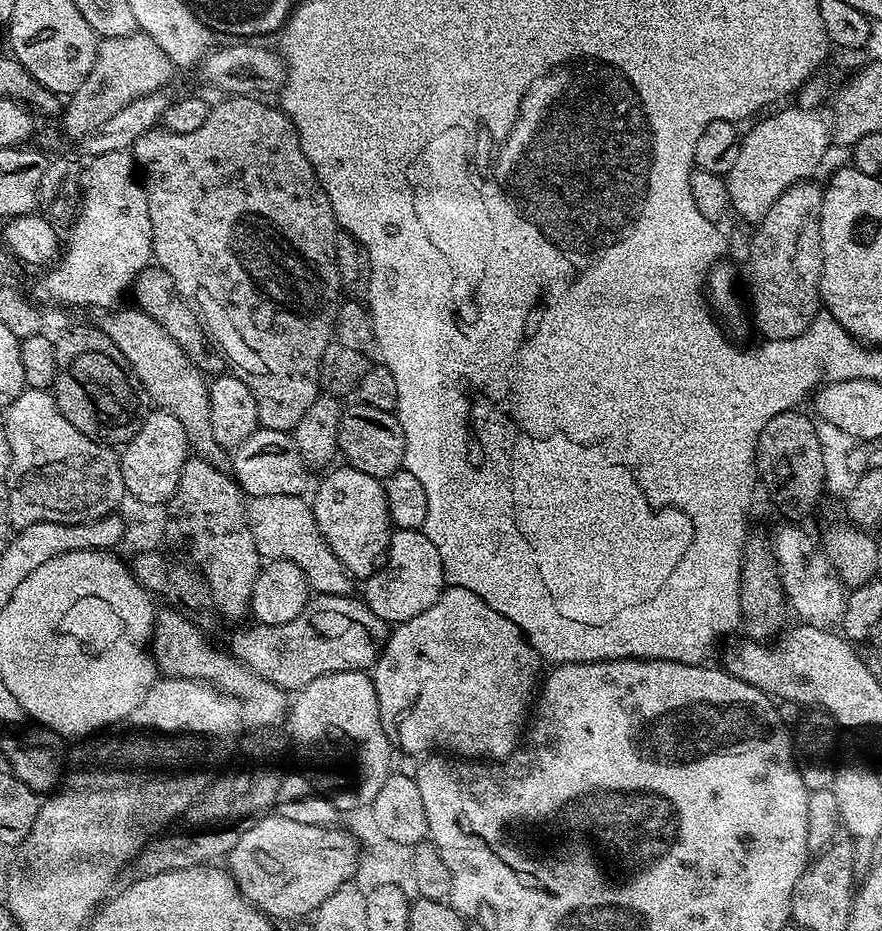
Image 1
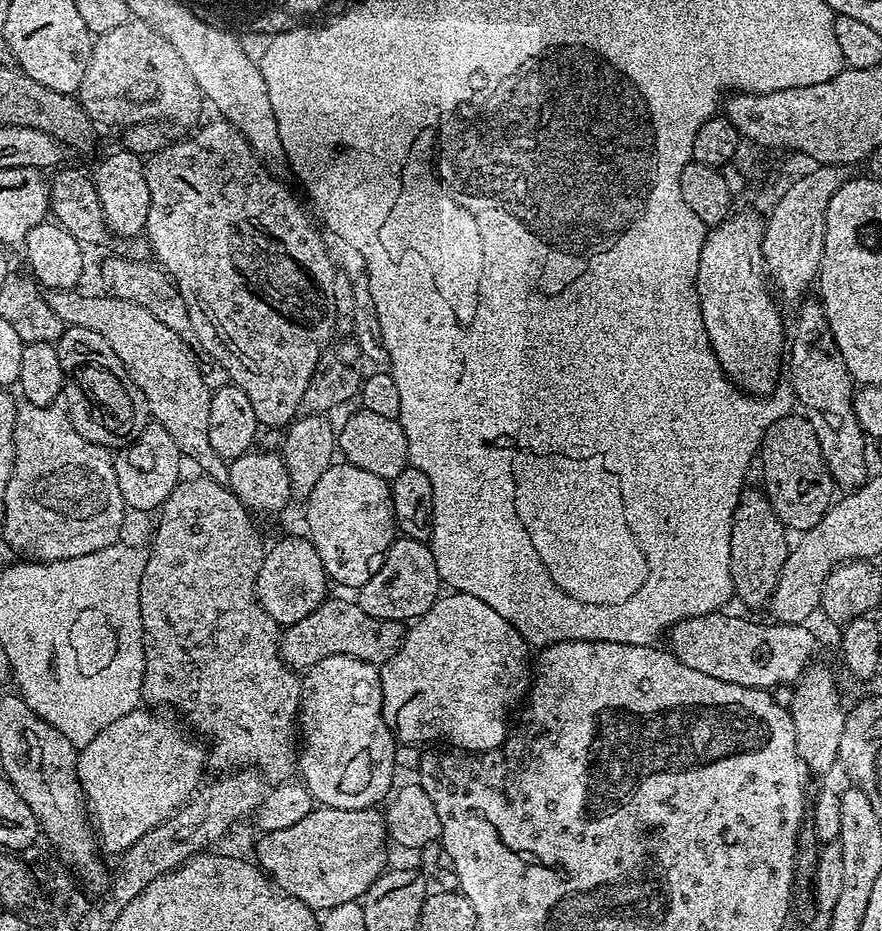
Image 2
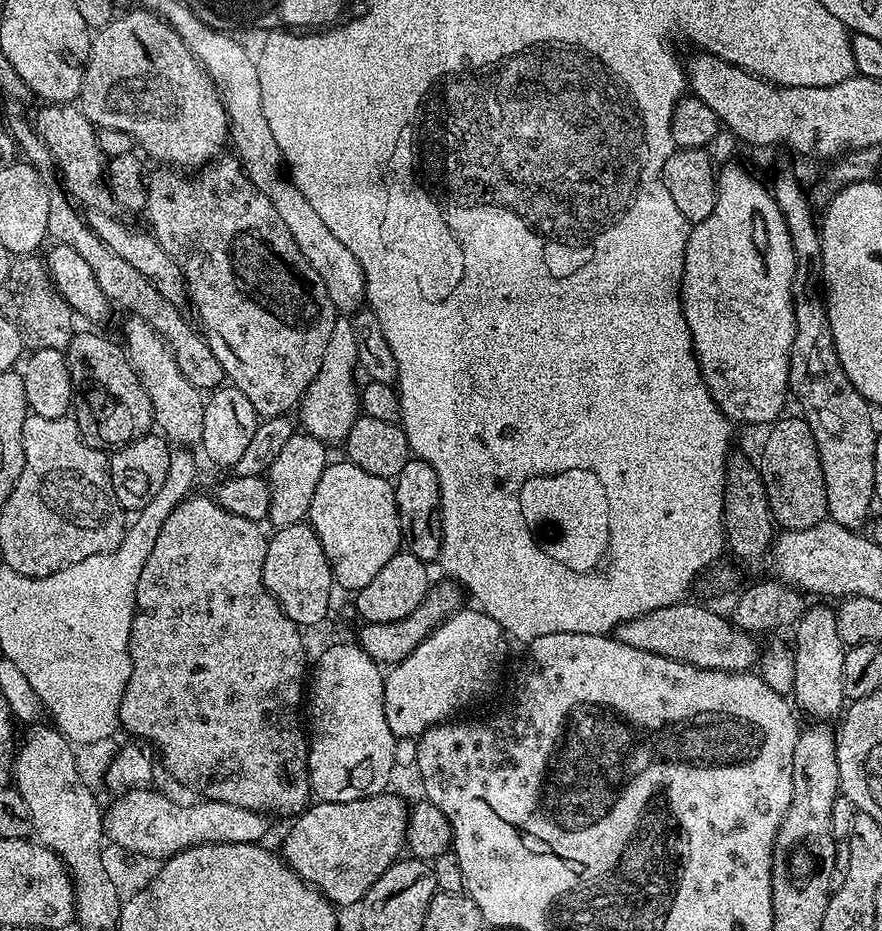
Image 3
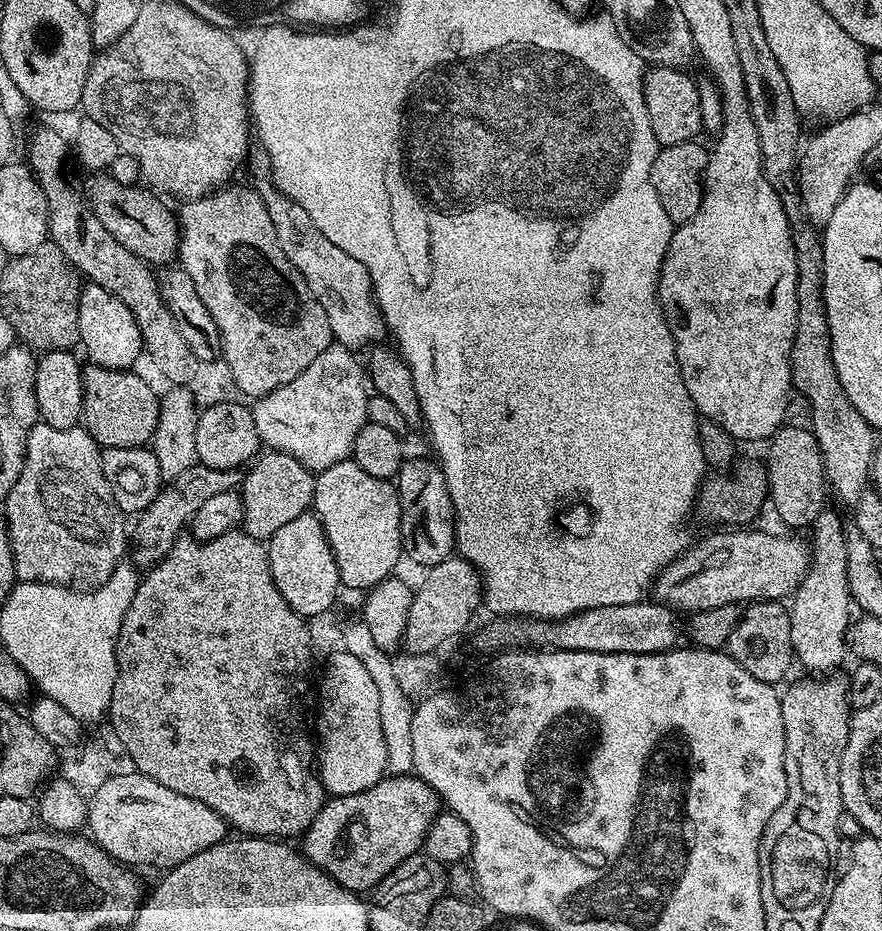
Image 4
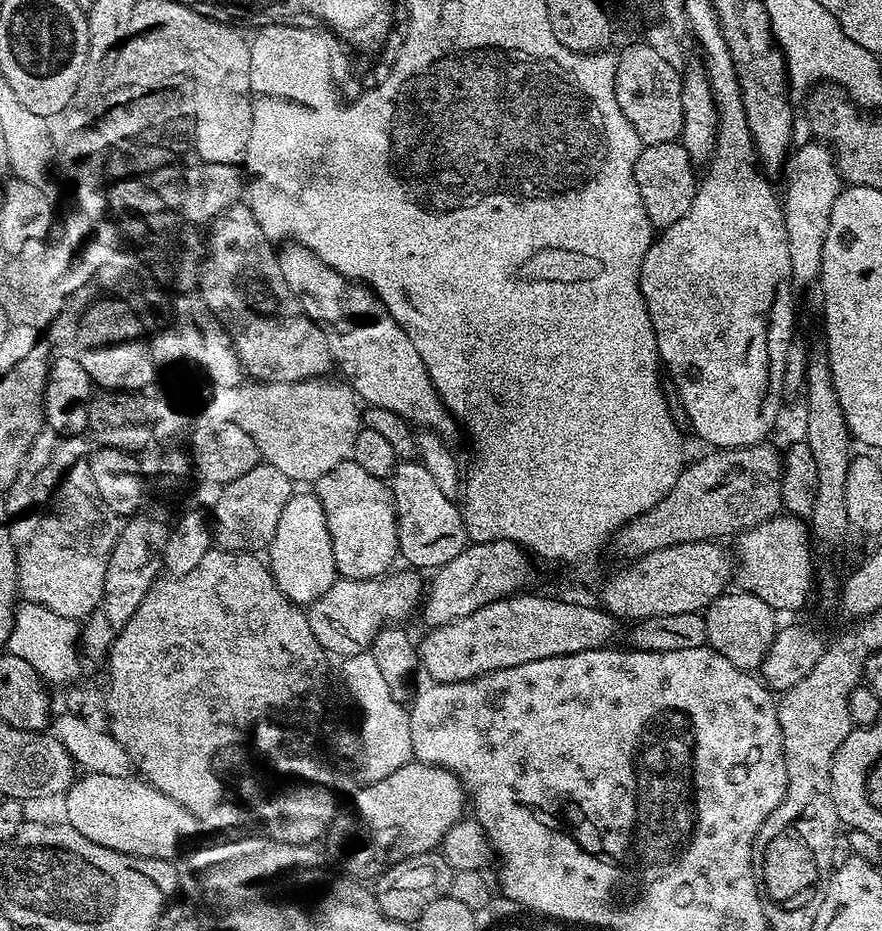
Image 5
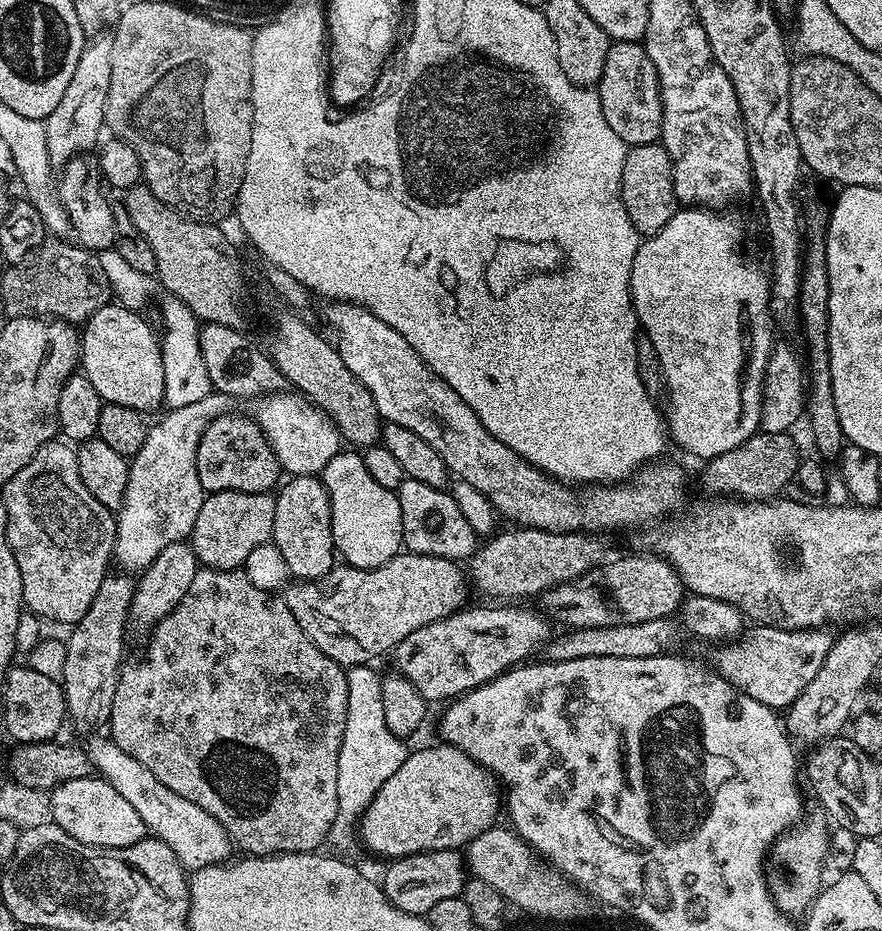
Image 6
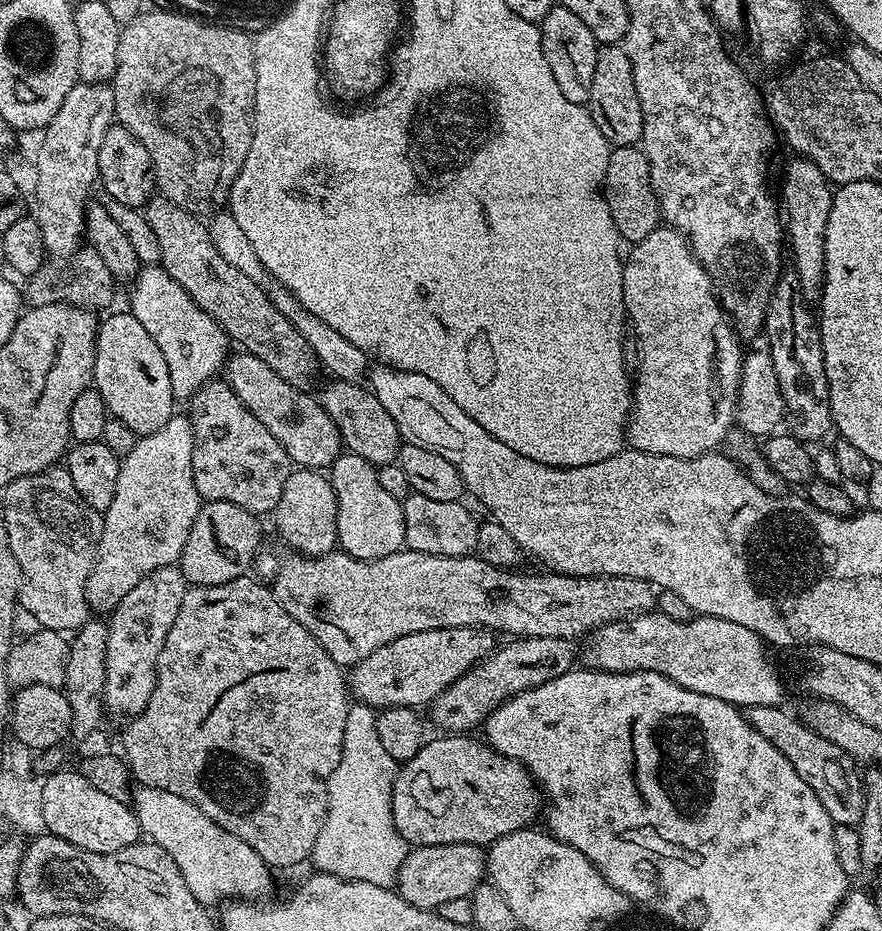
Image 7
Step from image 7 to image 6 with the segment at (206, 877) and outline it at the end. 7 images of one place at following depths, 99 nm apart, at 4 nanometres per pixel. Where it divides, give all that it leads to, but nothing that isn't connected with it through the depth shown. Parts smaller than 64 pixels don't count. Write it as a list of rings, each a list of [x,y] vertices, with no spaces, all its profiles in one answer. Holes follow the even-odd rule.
[[[93,735],[84,748],[99,779],[114,786],[114,790],[118,790],[118,794],[122,794],[122,798],[126,798],[134,810],[138,810],[145,829],[155,839],[166,842],[185,869],[195,870],[211,864],[223,864],[233,855],[234,845],[228,831],[213,816],[206,814],[202,806],[194,806],[194,802],[182,798],[182,794],[174,794],[170,786],[162,786],[162,782],[158,782],[158,778],[154,778],[154,774],[150,774],[142,762],[122,750],[111,737],[100,735]]]

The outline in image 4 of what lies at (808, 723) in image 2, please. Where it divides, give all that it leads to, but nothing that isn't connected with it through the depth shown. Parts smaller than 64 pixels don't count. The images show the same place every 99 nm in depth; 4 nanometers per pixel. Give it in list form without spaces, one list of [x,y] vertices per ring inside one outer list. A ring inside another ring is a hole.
[[[825,510],[818,514],[818,518],[812,523],[810,529],[810,559],[808,572],[802,578],[795,592],[790,597],[788,608],[790,620],[790,642],[792,643],[792,655],[805,668],[808,674],[832,674],[846,656],[846,637],[850,615],[848,608],[853,607],[852,595],[848,589],[848,542],[846,539],[846,527],[844,520],[836,512]]]

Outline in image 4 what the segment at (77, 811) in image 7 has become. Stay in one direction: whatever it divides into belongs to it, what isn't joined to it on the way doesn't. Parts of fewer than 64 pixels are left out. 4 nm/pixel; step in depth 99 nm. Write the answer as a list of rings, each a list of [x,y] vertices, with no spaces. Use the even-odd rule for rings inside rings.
[[[135,770],[127,771],[101,779],[104,781],[97,786],[92,800],[90,796],[87,801],[87,831],[92,831],[91,839],[107,856],[137,869],[167,870],[194,858],[194,854],[202,854],[202,850],[224,843],[230,825],[206,802],[186,798],[186,794],[178,794]]]

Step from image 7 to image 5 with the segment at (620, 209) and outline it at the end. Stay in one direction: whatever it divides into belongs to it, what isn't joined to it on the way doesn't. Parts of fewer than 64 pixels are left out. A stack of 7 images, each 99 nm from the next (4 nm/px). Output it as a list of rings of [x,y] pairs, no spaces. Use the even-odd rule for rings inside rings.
[[[671,140],[641,147],[638,162],[634,162],[632,177],[638,186],[638,194],[642,194],[642,206],[646,206],[646,214],[653,229],[669,228],[690,210],[690,202],[694,202],[694,194],[698,187],[698,176],[692,173],[692,167],[693,158],[684,149],[683,143]]]

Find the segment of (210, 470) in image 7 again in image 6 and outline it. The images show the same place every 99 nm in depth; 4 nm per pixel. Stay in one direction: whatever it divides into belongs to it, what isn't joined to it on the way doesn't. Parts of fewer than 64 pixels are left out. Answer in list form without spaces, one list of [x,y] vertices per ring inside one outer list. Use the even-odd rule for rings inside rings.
[[[232,415],[220,416],[206,426],[196,451],[198,482],[208,494],[226,490],[271,493],[282,480],[278,458],[251,415]]]

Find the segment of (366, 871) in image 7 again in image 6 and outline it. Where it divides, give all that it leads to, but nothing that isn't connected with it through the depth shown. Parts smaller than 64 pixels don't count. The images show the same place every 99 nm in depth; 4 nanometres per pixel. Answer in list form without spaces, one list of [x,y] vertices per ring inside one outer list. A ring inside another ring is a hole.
[[[352,666],[347,669],[348,673],[348,697],[346,698],[346,730],[342,734],[342,746],[338,750],[338,814],[330,833],[331,843],[344,848],[351,840],[354,840],[354,829],[363,816],[364,811],[370,806],[370,802],[378,790],[394,773],[398,766],[406,762],[410,748],[405,741],[386,726],[386,714],[382,714],[382,679],[381,673],[375,672],[372,666]]]

